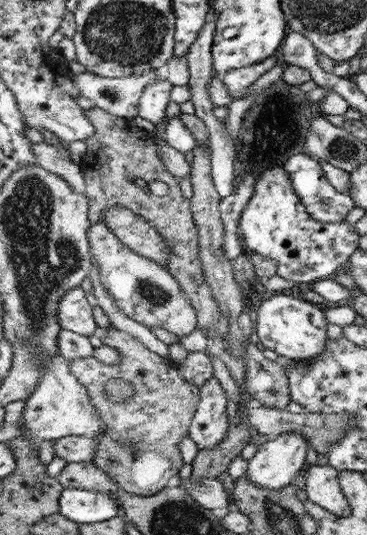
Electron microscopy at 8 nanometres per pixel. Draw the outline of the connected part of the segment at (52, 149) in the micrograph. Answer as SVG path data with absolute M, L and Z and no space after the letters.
M42 142L36 144L36 156L40 156L41 167L48 168L58 176L64 176L64 180L68 180L68 184L72 184L76 192L85 194L86 184L82 165L73 163L68 157L68 152L58 151L56 146Z

